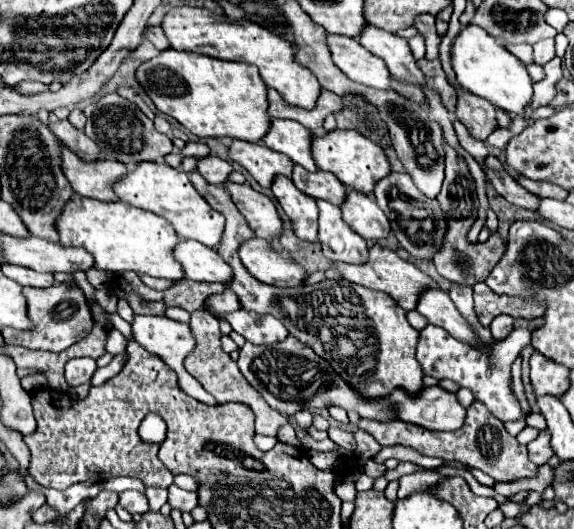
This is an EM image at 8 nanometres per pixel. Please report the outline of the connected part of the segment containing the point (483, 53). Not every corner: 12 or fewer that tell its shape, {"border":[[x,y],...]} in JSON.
{"border":[[477,25],[455,37],[459,85],[525,117],[525,65]]}

